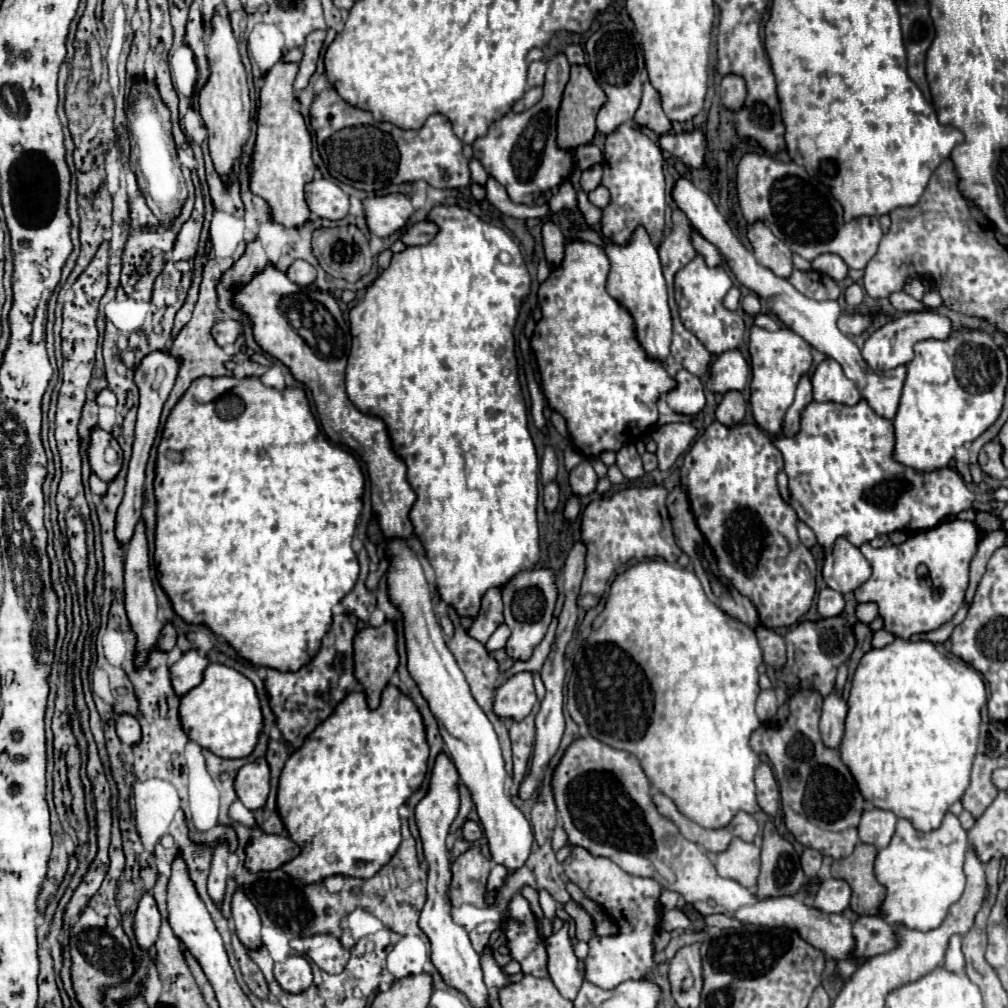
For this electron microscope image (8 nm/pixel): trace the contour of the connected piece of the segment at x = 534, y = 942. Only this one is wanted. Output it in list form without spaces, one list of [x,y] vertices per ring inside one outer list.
[[[514,896],[514,900],[510,902],[510,922],[506,924],[506,936],[510,940],[508,948],[514,960],[520,962],[524,974],[534,974],[534,976],[548,976],[544,964],[546,964],[546,952],[544,952],[544,940],[540,938],[538,930],[536,930],[536,918],[526,902],[524,896]]]

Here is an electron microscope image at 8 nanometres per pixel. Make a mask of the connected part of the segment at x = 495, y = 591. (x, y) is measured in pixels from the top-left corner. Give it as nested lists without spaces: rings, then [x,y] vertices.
[[[490,588],[482,598],[482,608],[478,616],[472,620],[472,626],[468,628],[468,634],[482,644],[488,642],[492,632],[504,622],[502,616],[502,594],[500,588]]]

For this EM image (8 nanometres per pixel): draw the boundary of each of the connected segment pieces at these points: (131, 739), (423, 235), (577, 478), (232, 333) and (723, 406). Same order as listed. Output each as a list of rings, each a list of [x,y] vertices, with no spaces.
[[[122,714],[116,720],[116,732],[118,732],[120,740],[128,746],[134,746],[142,740],[142,730],[140,730],[138,720],[134,716],[128,716],[128,714]]]
[[[418,222],[418,224],[410,226],[410,228],[402,234],[400,240],[402,240],[406,246],[428,244],[428,242],[436,236],[436,232],[438,232],[436,224],[432,224],[432,222]]]
[[[582,460],[570,472],[570,486],[572,486],[572,492],[578,494],[578,496],[586,496],[586,494],[594,492],[596,482],[598,482],[598,476],[596,476],[596,472],[594,472],[594,468],[588,460]]]
[[[224,320],[224,322],[216,324],[212,334],[216,336],[216,342],[224,348],[224,346],[236,342],[236,338],[242,334],[242,324],[238,320]]]
[[[730,390],[724,394],[720,406],[716,408],[716,418],[722,424],[740,424],[746,414],[746,400],[740,390]]]

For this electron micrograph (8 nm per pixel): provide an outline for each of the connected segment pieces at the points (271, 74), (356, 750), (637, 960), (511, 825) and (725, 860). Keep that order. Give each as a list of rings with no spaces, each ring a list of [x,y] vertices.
[[[280,62],[268,70],[266,82],[260,90],[258,136],[250,164],[250,190],[270,204],[274,222],[288,228],[300,226],[310,218],[310,210],[304,198],[304,186],[314,178],[316,172],[316,164],[312,160],[312,136],[302,114],[296,110],[296,94],[292,88],[296,72],[296,62]]]
[[[388,684],[384,688],[382,702],[380,702],[380,706],[376,710],[368,708],[368,702],[366,702],[366,696],[364,696],[362,690],[348,694],[344,698],[344,704],[340,704],[340,708],[336,708],[336,712],[324,724],[320,724],[320,728],[316,728],[312,732],[312,736],[308,736],[308,740],[288,758],[288,762],[286,762],[284,770],[282,770],[280,786],[278,786],[278,812],[282,816],[282,822],[284,822],[286,830],[290,832],[290,838],[296,844],[300,844],[300,850],[302,850],[300,856],[296,856],[296,860],[284,864],[282,870],[288,872],[288,876],[300,880],[302,884],[316,884],[316,882],[320,882],[320,880],[324,880],[328,876],[334,876],[334,874],[352,876],[352,878],[372,878],[382,866],[386,866],[390,862],[390,858],[394,856],[394,852],[398,850],[398,846],[402,842],[398,810],[424,784],[426,772],[428,772],[428,756],[430,756],[430,746],[428,746],[428,740],[426,740],[426,726],[424,726],[422,714],[418,712],[414,700],[408,694],[404,694],[398,686]]]
[[[576,846],[572,854],[562,862],[566,878],[574,882],[590,900],[598,902],[610,920],[618,924],[618,934],[614,936],[592,936],[590,938],[590,952],[584,960],[586,970],[584,978],[594,986],[604,990],[616,988],[626,980],[644,978],[654,966],[654,934],[658,932],[660,924],[660,894],[662,886],[652,878],[630,876],[622,868],[618,868],[608,858],[596,858],[586,848]]]
[[[396,548],[396,560],[392,560],[388,570],[388,592],[392,596],[392,602],[404,614],[404,636],[410,676],[416,680],[416,684],[422,690],[422,696],[428,700],[430,710],[438,720],[446,750],[452,754],[462,782],[472,792],[484,834],[488,838],[492,860],[496,864],[502,864],[512,874],[520,870],[528,860],[534,844],[534,834],[524,814],[504,794],[506,770],[498,736],[494,732],[492,722],[470,694],[468,682],[444,640],[442,628],[434,616],[434,604],[428,582],[412,548]]]
[[[732,840],[728,850],[720,852],[714,862],[716,862],[720,876],[732,878],[732,880],[744,884],[746,888],[756,888],[758,872],[760,872],[758,844],[744,842],[744,840]]]

